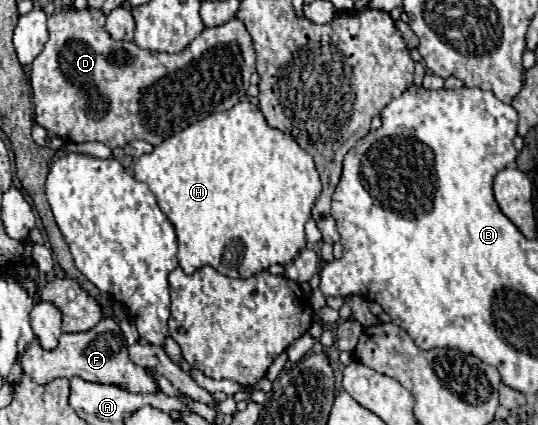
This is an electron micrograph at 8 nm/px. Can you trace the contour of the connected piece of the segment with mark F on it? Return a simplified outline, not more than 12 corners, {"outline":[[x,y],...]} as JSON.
{"outline":[[102,319],[62,333],[56,349],[34,341],[20,355],[38,385],[82,377],[130,393],[160,391],[134,365],[120,327]]}

